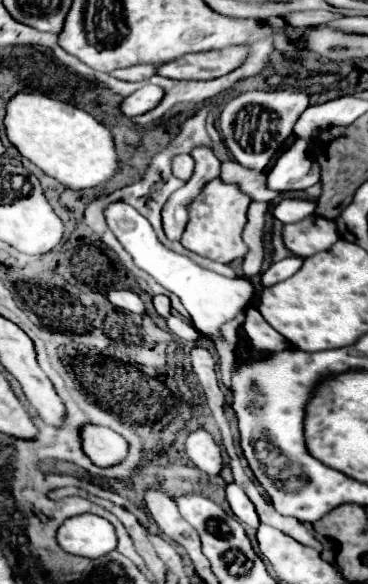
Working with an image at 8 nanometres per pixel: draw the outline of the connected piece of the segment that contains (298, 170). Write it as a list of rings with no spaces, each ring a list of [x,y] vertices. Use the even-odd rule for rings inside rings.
[[[296,139],[268,173],[268,187],[274,191],[304,191],[320,181],[320,165],[308,153],[308,141]]]

